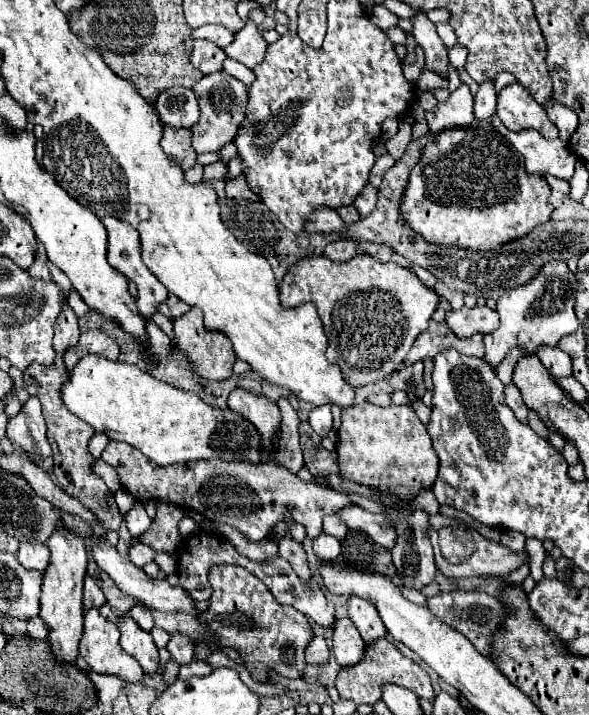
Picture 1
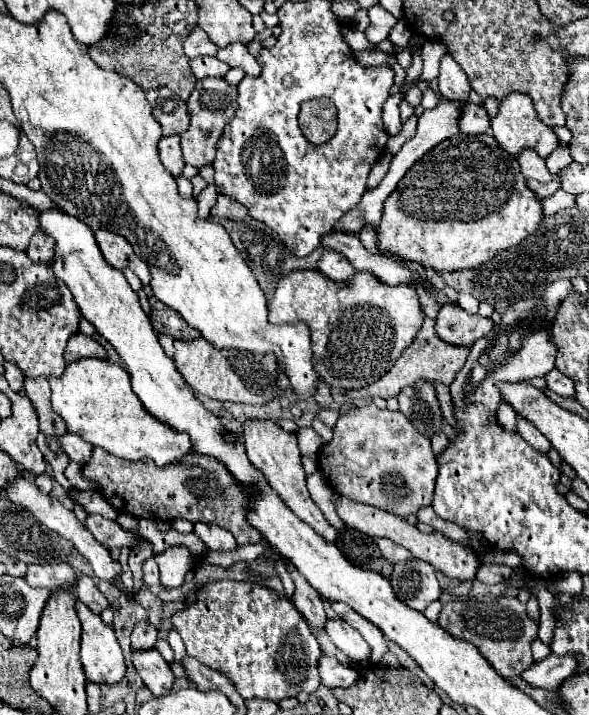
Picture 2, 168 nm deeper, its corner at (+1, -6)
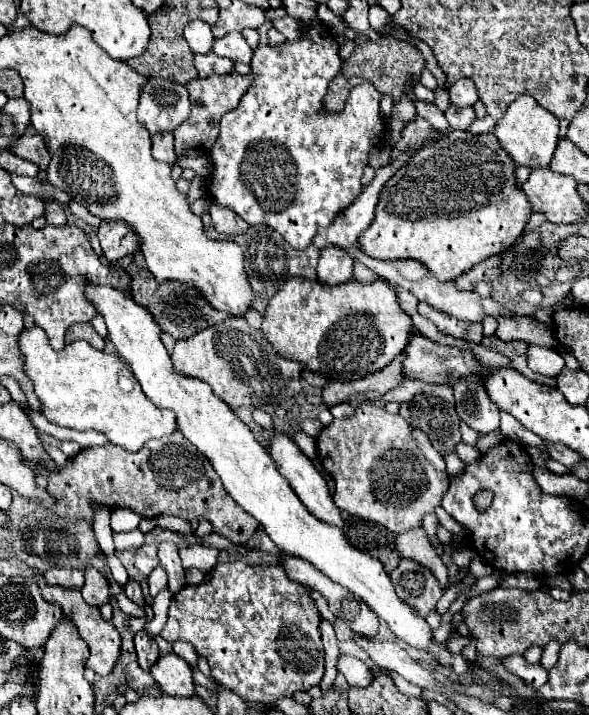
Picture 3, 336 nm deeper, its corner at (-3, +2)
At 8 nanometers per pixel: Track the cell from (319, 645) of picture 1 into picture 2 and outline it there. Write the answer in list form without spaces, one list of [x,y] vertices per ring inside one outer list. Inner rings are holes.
[[[328,655],[320,657],[318,673],[320,673],[322,685],[328,685],[328,687],[350,687],[358,679],[358,671],[342,665],[336,657],[328,657]]]

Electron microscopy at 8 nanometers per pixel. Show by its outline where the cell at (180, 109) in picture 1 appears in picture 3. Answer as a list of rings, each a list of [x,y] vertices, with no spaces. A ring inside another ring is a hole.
[[[150,77],[142,87],[138,121],[150,133],[172,133],[190,115],[190,99],[184,85],[162,77]]]

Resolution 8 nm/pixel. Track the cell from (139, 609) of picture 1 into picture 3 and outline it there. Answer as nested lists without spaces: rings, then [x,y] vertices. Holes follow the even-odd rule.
[[[138,631],[136,633],[136,653],[138,653],[140,667],[146,673],[150,673],[150,667],[156,663],[156,659],[160,657],[160,653],[158,653],[156,641],[150,635],[146,635],[144,631]]]

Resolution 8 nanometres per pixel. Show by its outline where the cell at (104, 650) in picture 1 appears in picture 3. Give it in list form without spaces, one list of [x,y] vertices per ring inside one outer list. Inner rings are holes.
[[[36,573],[36,583],[38,583],[40,591],[42,591],[42,597],[44,597],[48,603],[58,603],[58,605],[62,607],[66,619],[76,625],[78,635],[88,643],[90,655],[88,655],[88,659],[86,659],[84,665],[86,665],[88,669],[92,669],[94,673],[98,673],[98,675],[108,675],[108,673],[114,669],[114,663],[116,663],[116,659],[118,659],[118,655],[120,655],[120,635],[118,635],[118,631],[112,627],[112,623],[104,621],[104,619],[100,617],[98,607],[90,607],[90,605],[82,599],[82,595],[80,595],[78,589],[62,589],[62,587],[56,589],[56,587],[50,587],[50,585],[46,583],[46,579],[42,579],[42,575],[38,575],[38,573]]]

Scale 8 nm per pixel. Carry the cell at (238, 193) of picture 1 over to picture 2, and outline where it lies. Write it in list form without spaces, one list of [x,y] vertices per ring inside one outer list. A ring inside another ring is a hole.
[[[220,195],[218,197],[218,201],[216,201],[216,205],[212,207],[212,215],[216,217],[228,217],[228,219],[244,219],[246,215],[248,215],[248,211],[246,211],[246,207],[242,207],[236,199],[230,199],[230,197],[226,197],[226,195]]]

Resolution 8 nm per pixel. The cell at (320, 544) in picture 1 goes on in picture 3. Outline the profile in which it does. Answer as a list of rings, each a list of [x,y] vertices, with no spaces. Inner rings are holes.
[[[276,435],[272,437],[272,443],[270,443],[270,457],[274,459],[278,471],[290,481],[290,487],[296,491],[296,495],[300,497],[300,501],[306,505],[306,509],[320,521],[324,523],[330,523],[330,525],[336,525],[336,527],[342,527],[342,515],[340,515],[340,509],[336,507],[336,503],[332,501],[332,495],[330,495],[330,489],[328,489],[328,483],[326,479],[314,469],[312,461],[306,459],[306,455],[302,455],[302,451],[296,447],[296,443],[286,437],[286,435]]]

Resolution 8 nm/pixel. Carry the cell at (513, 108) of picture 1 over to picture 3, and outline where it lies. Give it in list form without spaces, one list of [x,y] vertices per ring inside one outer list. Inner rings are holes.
[[[520,95],[504,113],[504,117],[496,123],[494,135],[500,139],[502,149],[514,159],[516,165],[524,165],[530,169],[548,167],[552,153],[558,143],[558,119],[542,109],[534,97]]]

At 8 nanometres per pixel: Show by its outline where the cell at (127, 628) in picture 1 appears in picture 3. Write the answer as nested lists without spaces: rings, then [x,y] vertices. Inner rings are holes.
[[[176,653],[160,657],[158,663],[152,667],[152,677],[158,683],[158,687],[168,695],[176,695],[176,697],[196,695],[192,669]]]

